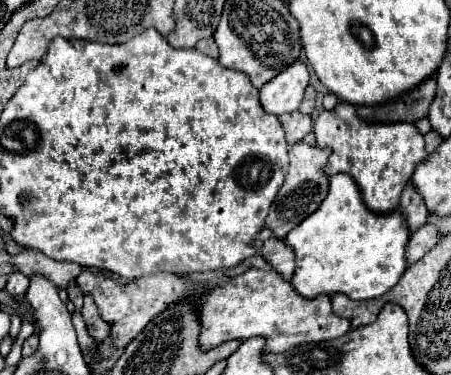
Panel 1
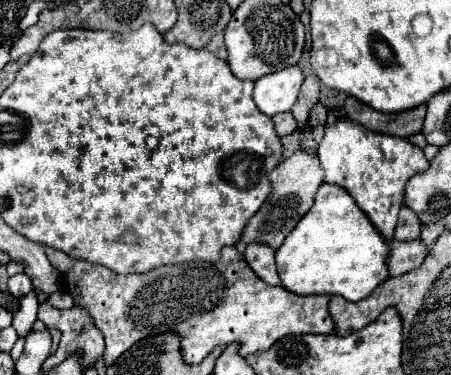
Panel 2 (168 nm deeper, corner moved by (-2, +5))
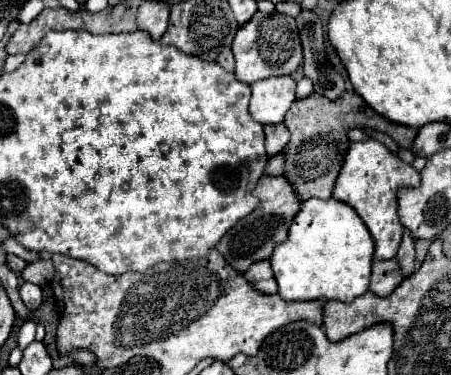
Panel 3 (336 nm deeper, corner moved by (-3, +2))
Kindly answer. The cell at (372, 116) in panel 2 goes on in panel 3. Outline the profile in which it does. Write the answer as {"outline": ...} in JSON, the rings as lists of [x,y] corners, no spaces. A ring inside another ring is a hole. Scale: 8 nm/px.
{"outline":[[[344,91],[336,101],[330,101],[318,93],[312,93],[304,99],[296,99],[290,111],[286,113],[284,125],[288,127],[292,137],[284,147],[284,173],[282,175],[294,187],[294,193],[298,195],[300,201],[306,201],[310,197],[320,197],[320,199],[332,197],[336,177],[344,163],[346,133],[350,129],[364,127],[364,129],[382,131],[390,135],[402,149],[410,149],[416,137],[414,129],[382,119],[382,115],[370,109],[356,91]],[[320,137],[324,137],[328,143],[320,143]]]}

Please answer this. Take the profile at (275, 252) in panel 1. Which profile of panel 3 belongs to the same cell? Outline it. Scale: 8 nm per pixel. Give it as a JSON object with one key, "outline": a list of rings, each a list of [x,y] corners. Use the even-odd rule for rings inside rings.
{"outline":[[[258,261],[258,263],[254,263],[244,275],[246,275],[246,281],[254,289],[258,289],[260,293],[266,293],[266,295],[278,293],[276,279],[274,279],[272,269],[270,269],[270,261]]]}

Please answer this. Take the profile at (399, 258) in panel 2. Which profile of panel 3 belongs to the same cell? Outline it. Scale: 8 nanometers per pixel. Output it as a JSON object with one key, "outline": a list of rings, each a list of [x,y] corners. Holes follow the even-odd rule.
{"outline":[[[396,259],[390,261],[374,261],[372,263],[372,279],[370,279],[370,291],[378,297],[390,295],[402,281],[402,271],[398,267]]]}

